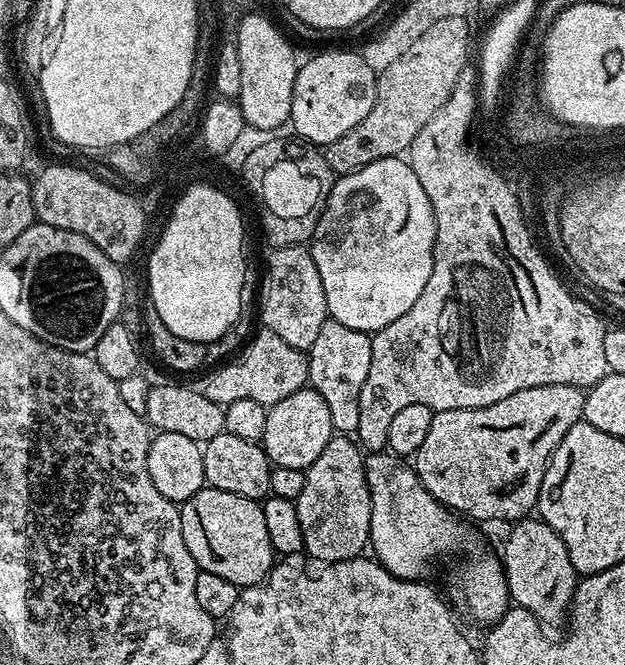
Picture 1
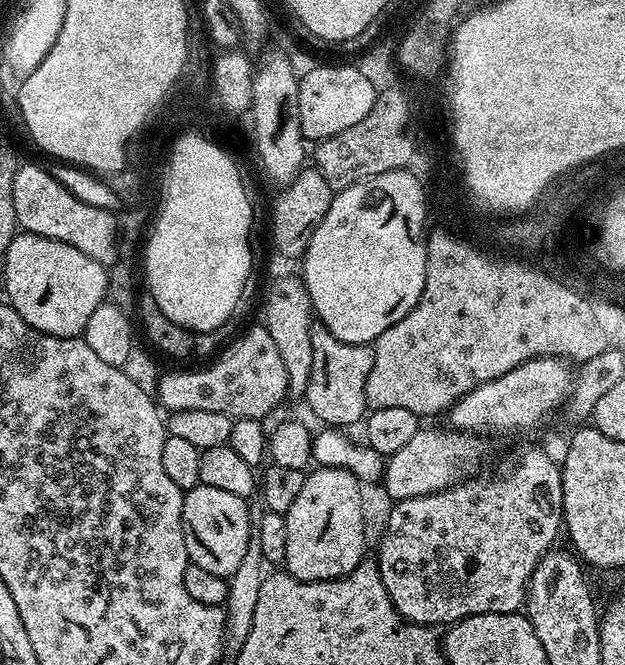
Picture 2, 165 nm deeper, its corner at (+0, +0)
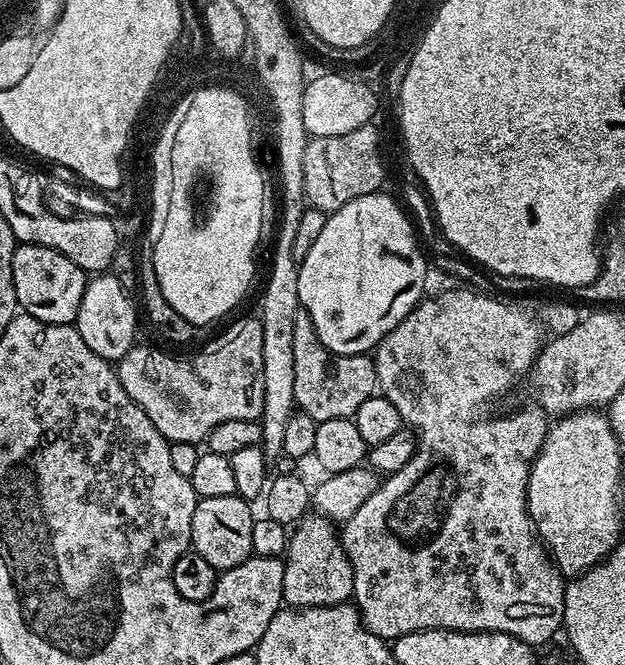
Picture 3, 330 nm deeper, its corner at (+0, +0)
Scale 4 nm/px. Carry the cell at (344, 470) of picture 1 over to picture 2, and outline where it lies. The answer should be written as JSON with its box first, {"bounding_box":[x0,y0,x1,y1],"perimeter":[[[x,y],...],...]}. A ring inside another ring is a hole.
{"bounding_box":[283,468,366,582],"perimeter":[[[314,468],[305,475],[298,498],[294,498],[290,510],[284,513],[286,554],[283,567],[302,582],[337,580],[353,572],[366,558],[364,496],[360,493],[359,478],[345,468]]]}

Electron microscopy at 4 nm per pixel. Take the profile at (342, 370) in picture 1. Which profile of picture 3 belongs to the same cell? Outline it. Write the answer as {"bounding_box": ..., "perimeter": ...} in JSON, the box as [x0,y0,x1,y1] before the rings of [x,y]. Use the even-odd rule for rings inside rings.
{"bounding_box":[294,310,377,422],"perimeter":[[[303,310],[297,312],[294,317],[294,400],[299,411],[310,414],[310,418],[317,422],[334,418],[347,420],[355,417],[358,406],[362,406],[362,402],[366,402],[366,398],[370,398],[377,388],[376,362],[371,355],[339,356],[326,350],[314,330],[314,322],[310,322]]]}

